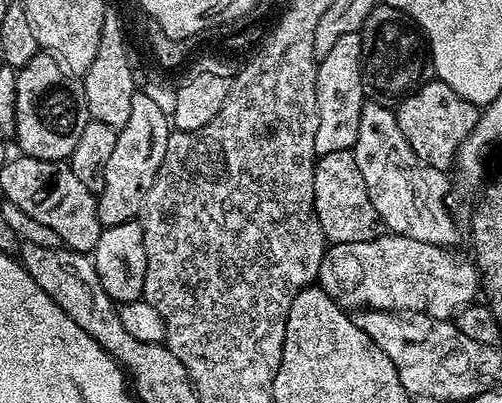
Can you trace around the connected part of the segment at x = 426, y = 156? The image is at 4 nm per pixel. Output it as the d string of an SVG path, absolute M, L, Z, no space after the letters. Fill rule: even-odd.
M431 78L422 87L414 89L396 108L398 125L400 130L404 130L404 138L408 138L408 146L416 150L416 158L428 166L443 170L455 163L458 147L464 138L468 138L472 126L476 126L478 113L475 104L460 98L452 86L437 78Z

